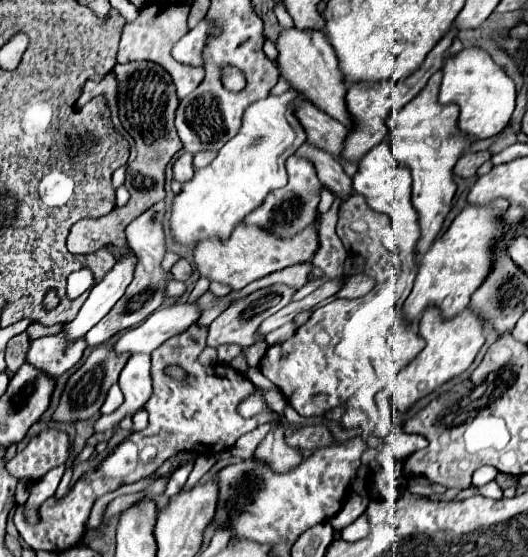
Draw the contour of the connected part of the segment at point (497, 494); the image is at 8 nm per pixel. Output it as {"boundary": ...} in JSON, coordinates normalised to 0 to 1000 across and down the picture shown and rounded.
{"boundary":[[[930,864],[930,867],[915,871],[915,874],[907,874],[907,878],[903,878],[903,885],[907,885],[907,889],[915,889],[915,892],[926,892],[926,896],[949,896],[949,892],[953,892],[949,874],[945,874],[945,867],[941,867],[941,864]]]}

